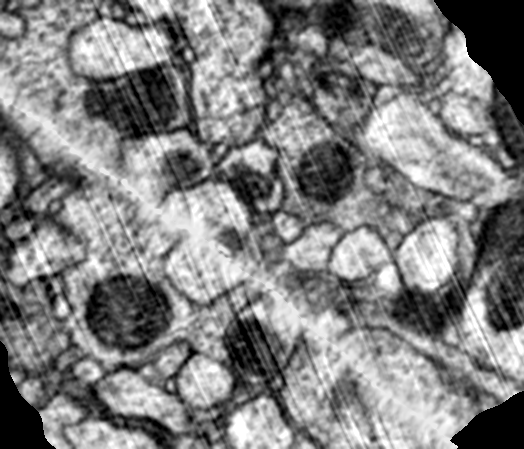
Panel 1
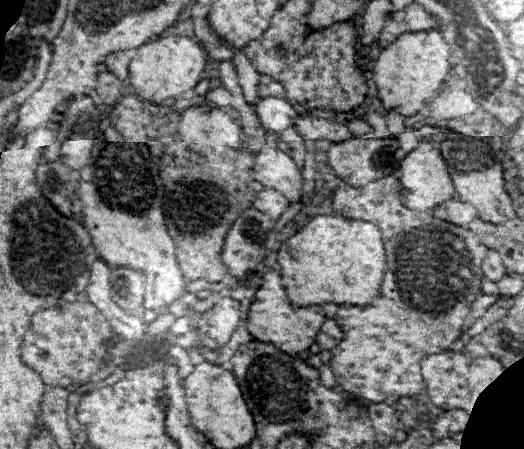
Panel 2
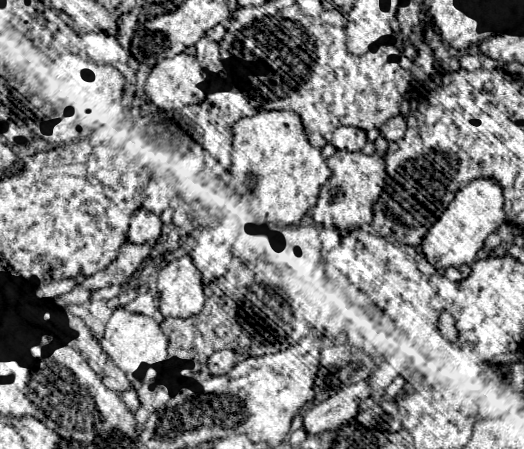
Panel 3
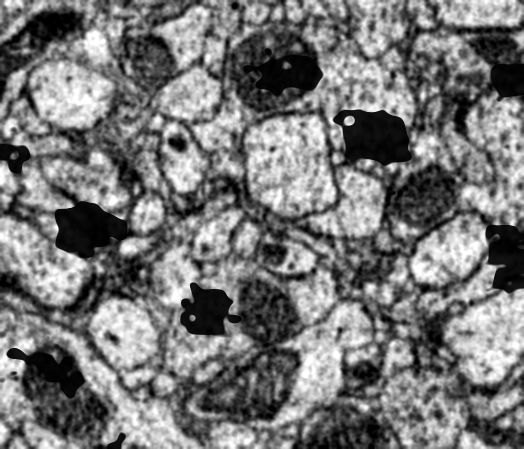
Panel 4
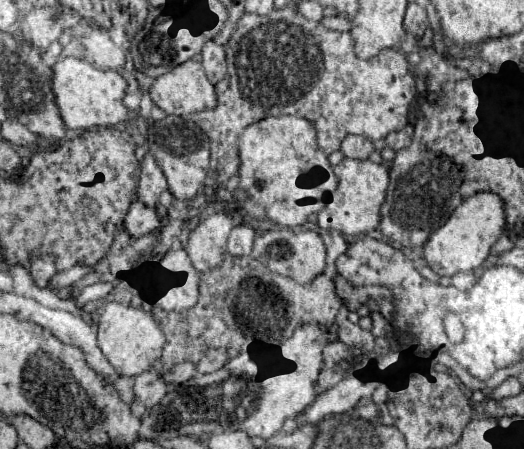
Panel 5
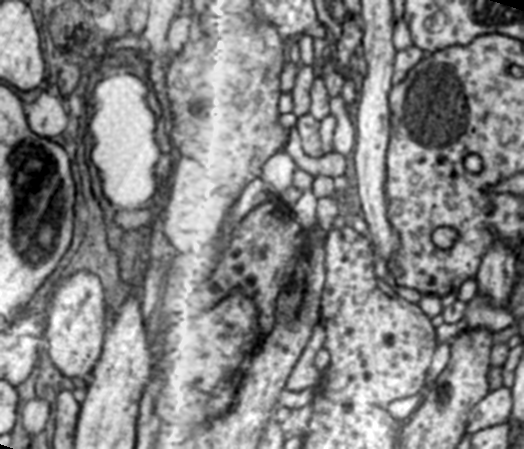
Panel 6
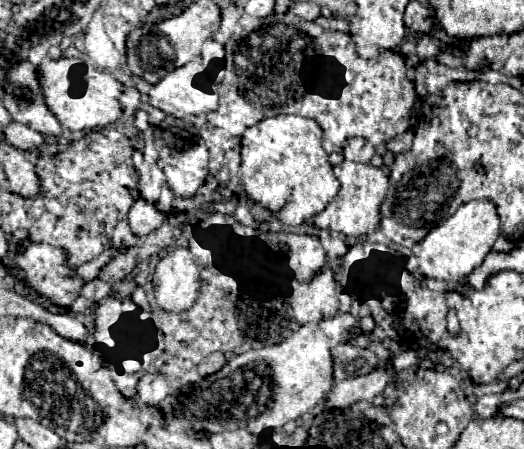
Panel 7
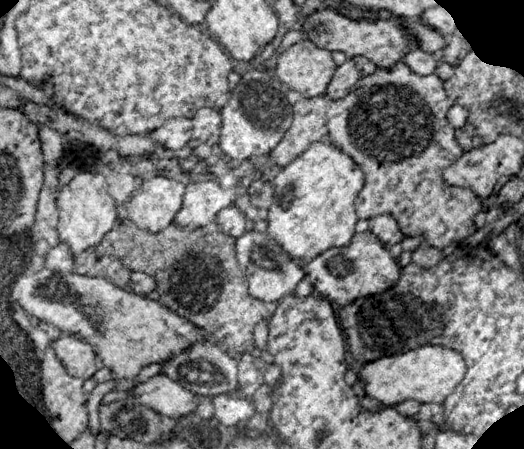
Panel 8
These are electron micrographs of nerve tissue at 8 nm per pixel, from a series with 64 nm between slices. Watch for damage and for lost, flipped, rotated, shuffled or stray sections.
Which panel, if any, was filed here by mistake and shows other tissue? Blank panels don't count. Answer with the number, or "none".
6

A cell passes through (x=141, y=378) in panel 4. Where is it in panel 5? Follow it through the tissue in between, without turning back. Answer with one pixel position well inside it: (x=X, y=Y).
(x=124, y=385)

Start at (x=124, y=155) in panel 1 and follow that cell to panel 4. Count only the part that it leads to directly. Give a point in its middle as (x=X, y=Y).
(x=359, y=215)

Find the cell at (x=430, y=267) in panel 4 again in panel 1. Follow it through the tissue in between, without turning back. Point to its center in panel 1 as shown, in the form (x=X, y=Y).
(x=107, y=48)

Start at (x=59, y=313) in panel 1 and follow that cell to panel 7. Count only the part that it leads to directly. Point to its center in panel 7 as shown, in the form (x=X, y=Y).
(x=306, y=11)

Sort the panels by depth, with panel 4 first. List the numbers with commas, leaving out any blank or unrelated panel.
4, 2, 7, 5, 3, 8, 1

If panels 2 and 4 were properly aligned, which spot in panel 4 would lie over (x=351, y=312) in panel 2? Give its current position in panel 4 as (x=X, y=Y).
(x=333, y=137)

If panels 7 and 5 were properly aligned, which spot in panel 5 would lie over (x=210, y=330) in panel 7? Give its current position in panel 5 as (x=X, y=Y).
(x=210, y=330)

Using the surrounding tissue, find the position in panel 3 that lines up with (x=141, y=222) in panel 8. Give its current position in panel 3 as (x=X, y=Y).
(x=182, y=314)

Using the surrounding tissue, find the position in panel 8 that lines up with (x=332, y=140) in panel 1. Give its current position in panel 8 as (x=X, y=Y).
(x=196, y=313)

